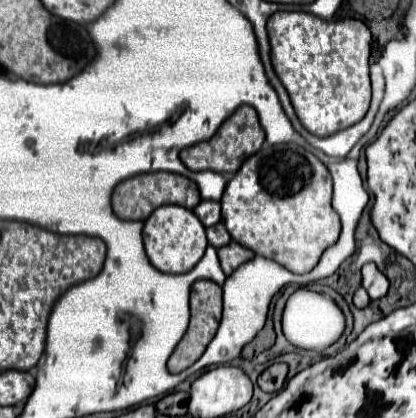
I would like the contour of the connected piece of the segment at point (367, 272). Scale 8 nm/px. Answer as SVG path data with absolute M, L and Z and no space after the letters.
M368 263L362 267L362 287L368 291L368 295L372 299L380 299L388 293L388 279L384 273L378 271L378 267L374 263Z

